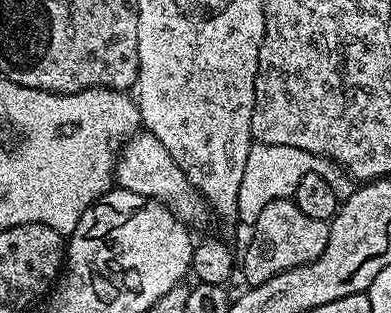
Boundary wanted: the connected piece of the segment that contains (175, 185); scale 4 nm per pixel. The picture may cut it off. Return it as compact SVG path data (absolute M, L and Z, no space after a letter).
M139 130L123 143L115 161L113 183L121 191L134 192L139 198L161 200L179 220L187 226L195 226L208 216L208 205L195 188L194 183L187 178L184 170L164 150L160 138L150 132Z

